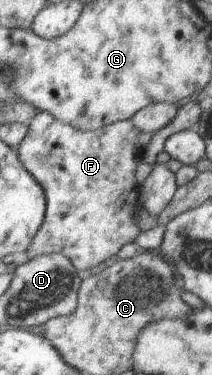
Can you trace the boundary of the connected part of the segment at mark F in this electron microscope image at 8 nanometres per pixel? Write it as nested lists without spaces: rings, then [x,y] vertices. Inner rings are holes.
[[[39,111],[31,120],[17,152],[21,165],[45,194],[46,212],[42,226],[26,251],[29,259],[60,253],[69,258],[75,268],[90,271],[104,260],[115,257],[118,250],[141,233],[134,222],[136,212],[142,207],[135,206],[138,184],[135,172],[141,152],[137,133],[129,119],[96,130],[77,129],[44,111]]]

